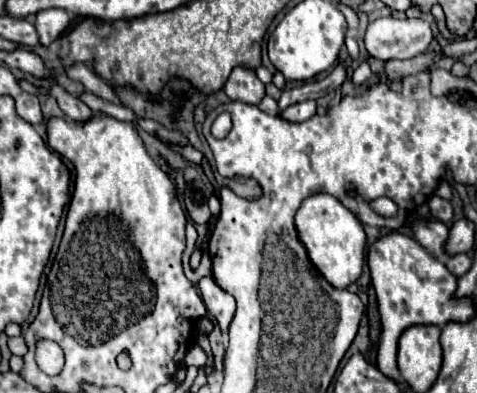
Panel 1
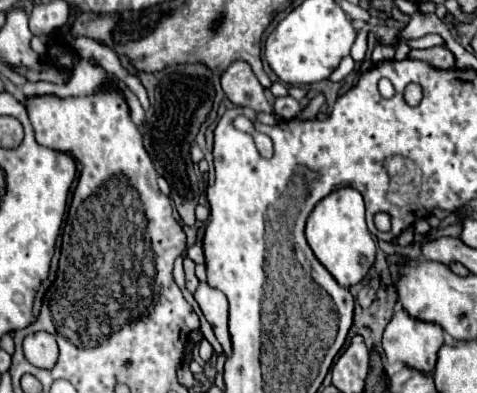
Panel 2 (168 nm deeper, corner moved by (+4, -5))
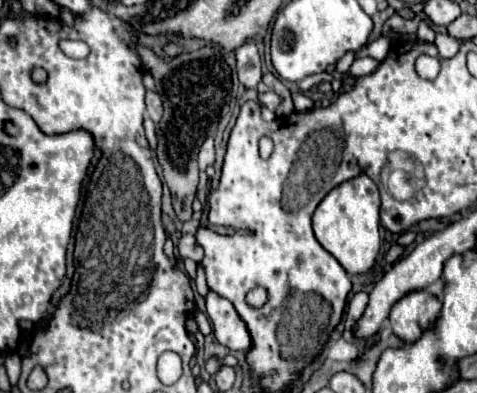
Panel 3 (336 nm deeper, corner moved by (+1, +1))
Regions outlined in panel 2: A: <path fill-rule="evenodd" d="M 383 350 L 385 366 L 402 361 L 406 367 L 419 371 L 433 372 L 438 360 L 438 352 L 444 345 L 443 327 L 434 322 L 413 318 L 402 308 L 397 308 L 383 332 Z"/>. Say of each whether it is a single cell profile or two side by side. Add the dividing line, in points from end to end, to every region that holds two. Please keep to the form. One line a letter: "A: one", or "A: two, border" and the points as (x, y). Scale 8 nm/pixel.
A: one

